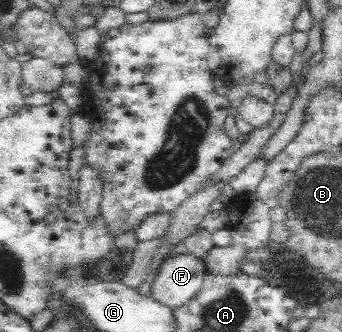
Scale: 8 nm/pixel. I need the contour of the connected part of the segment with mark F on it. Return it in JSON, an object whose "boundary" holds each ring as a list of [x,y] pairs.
{"boundary":[[[174,254],[161,266],[154,279],[152,292],[159,305],[168,309],[184,306],[202,288],[207,266],[192,254]]]}

